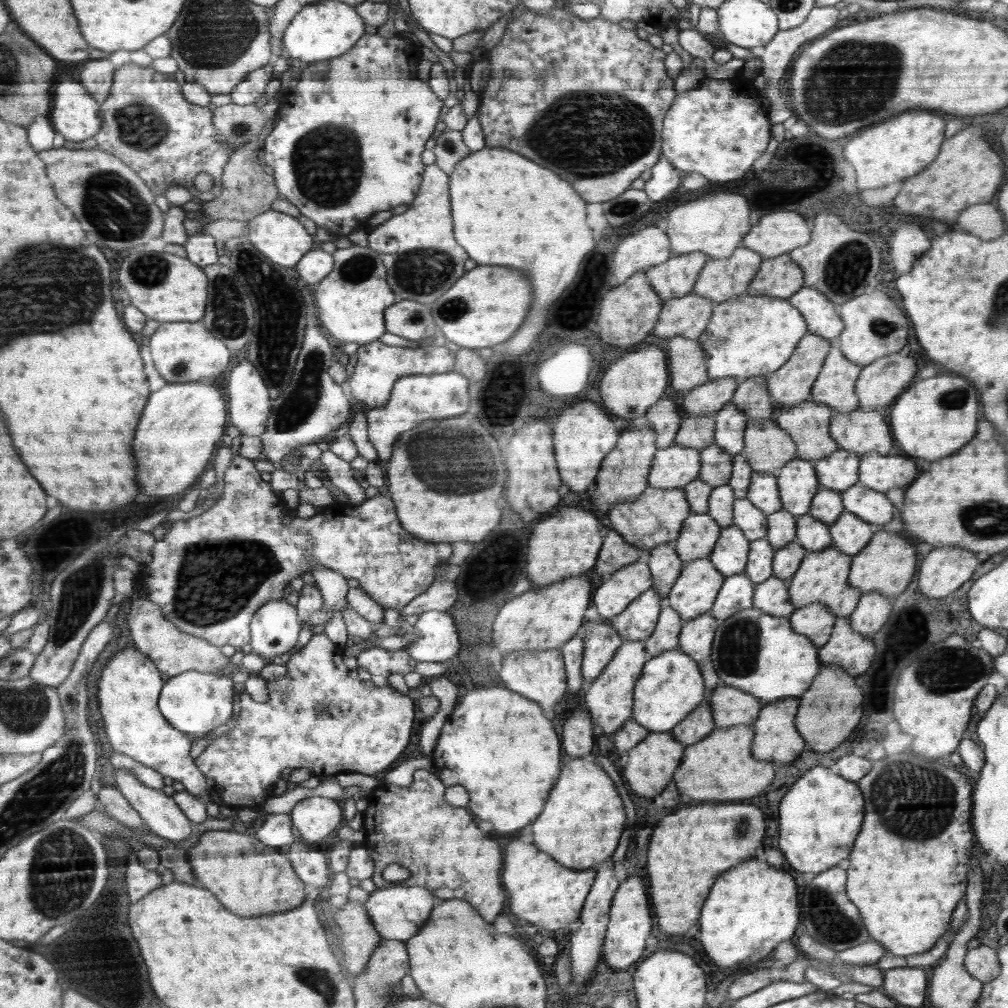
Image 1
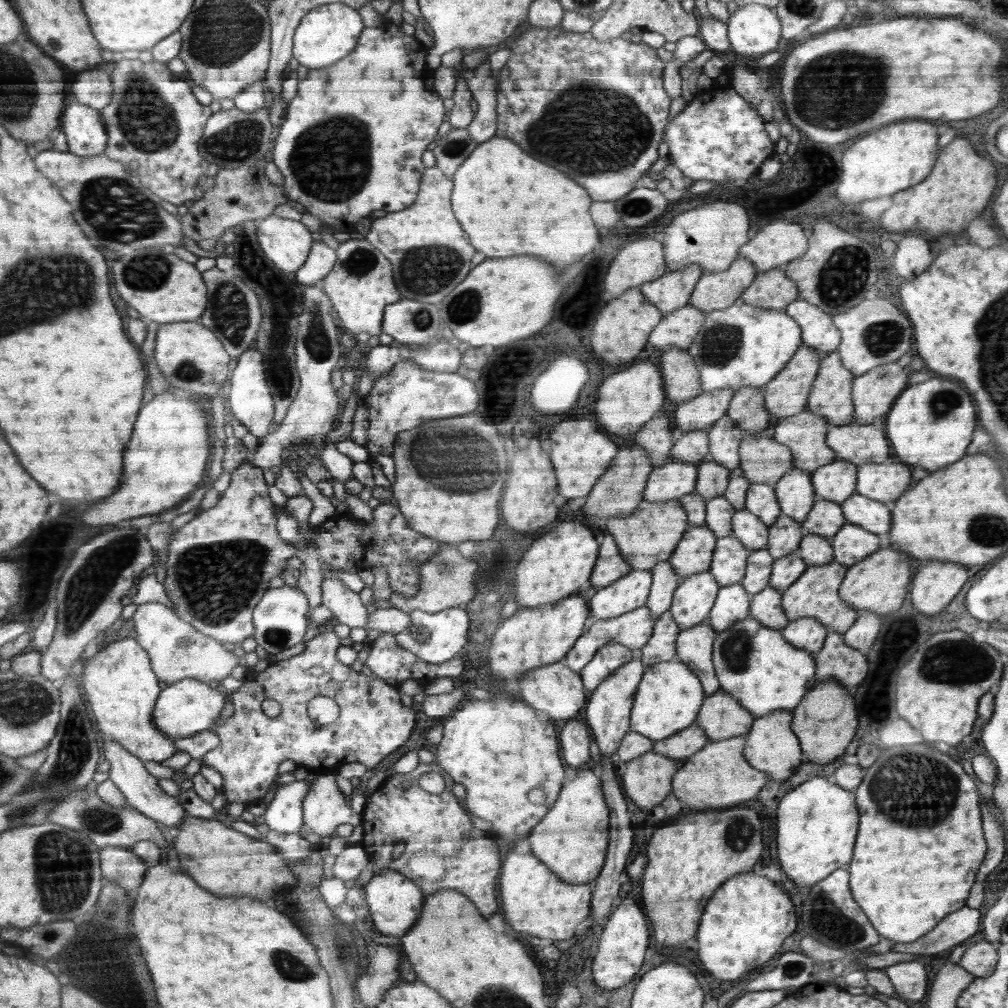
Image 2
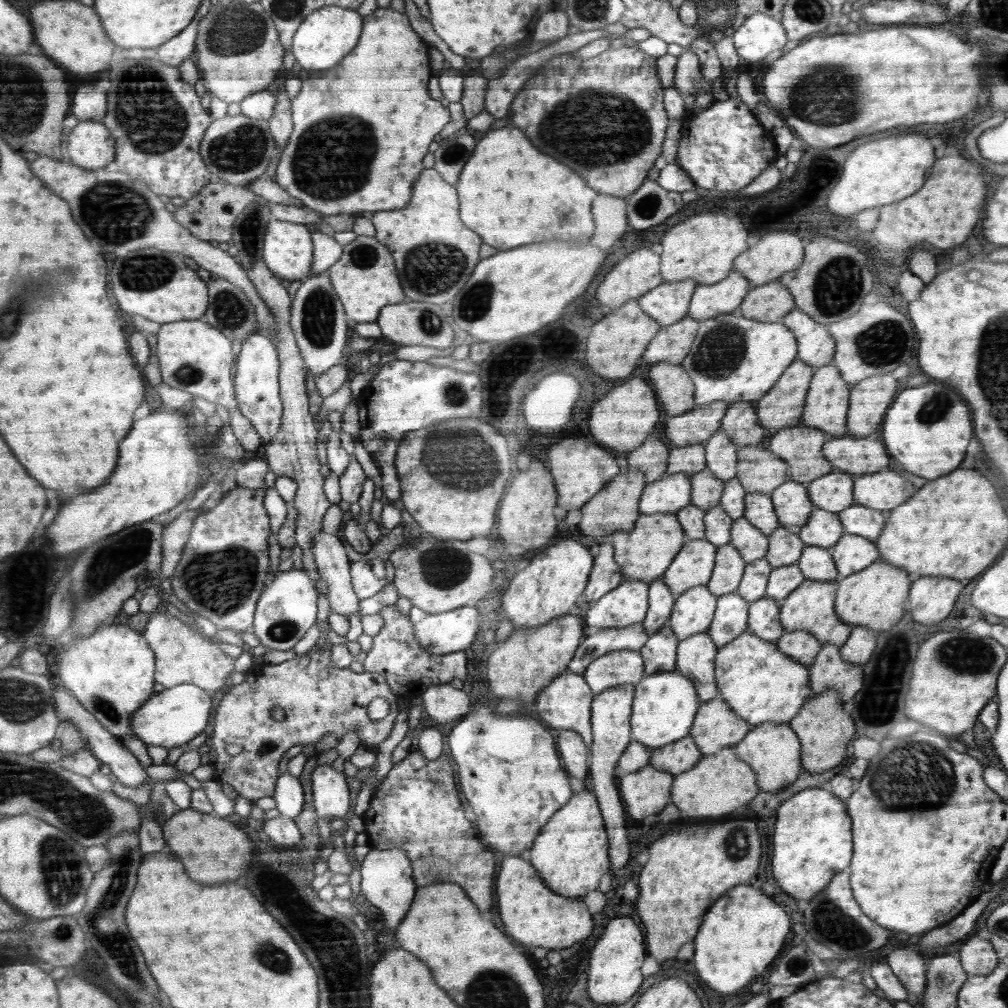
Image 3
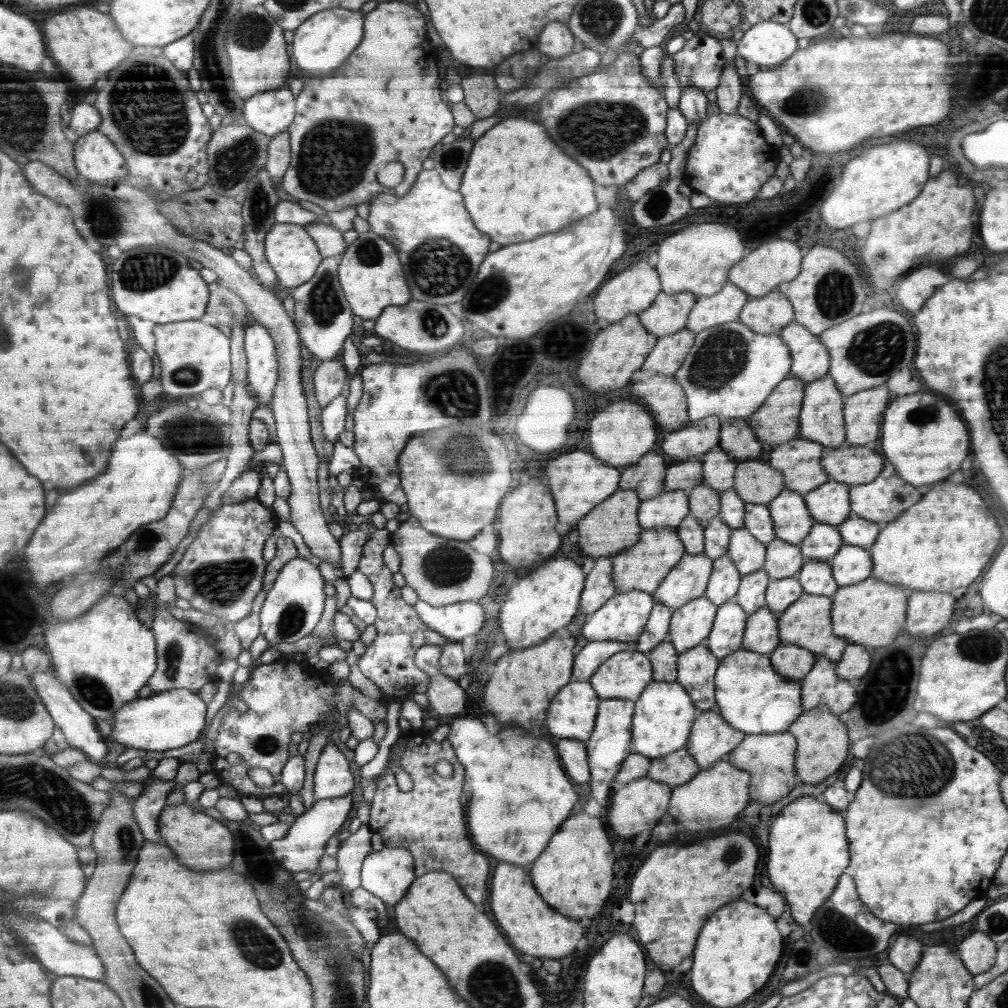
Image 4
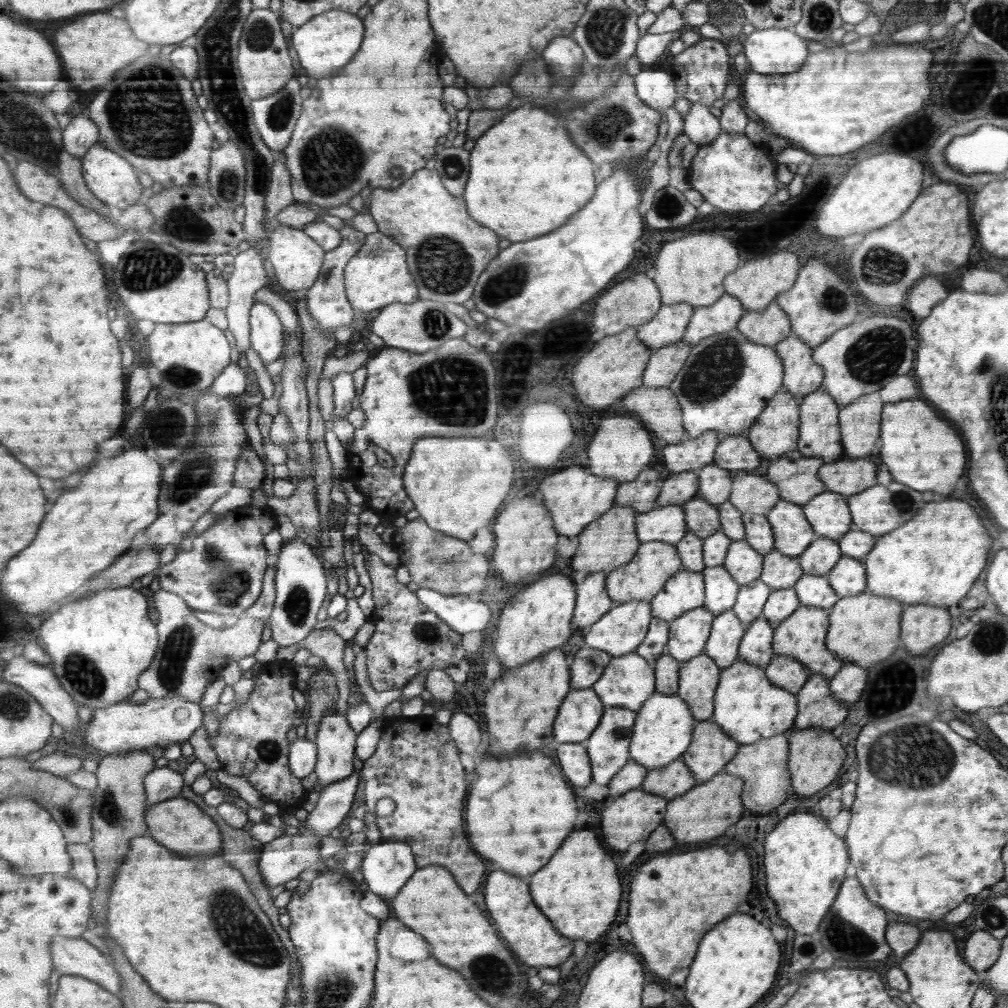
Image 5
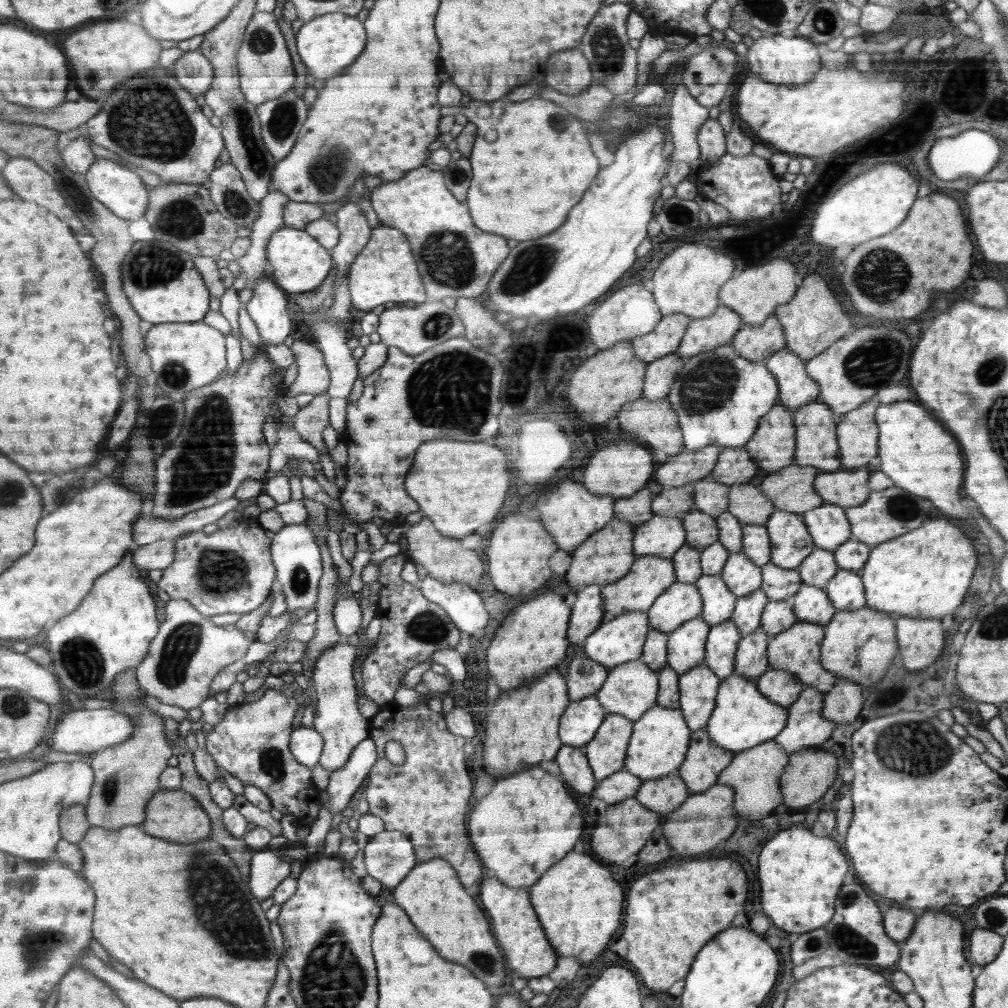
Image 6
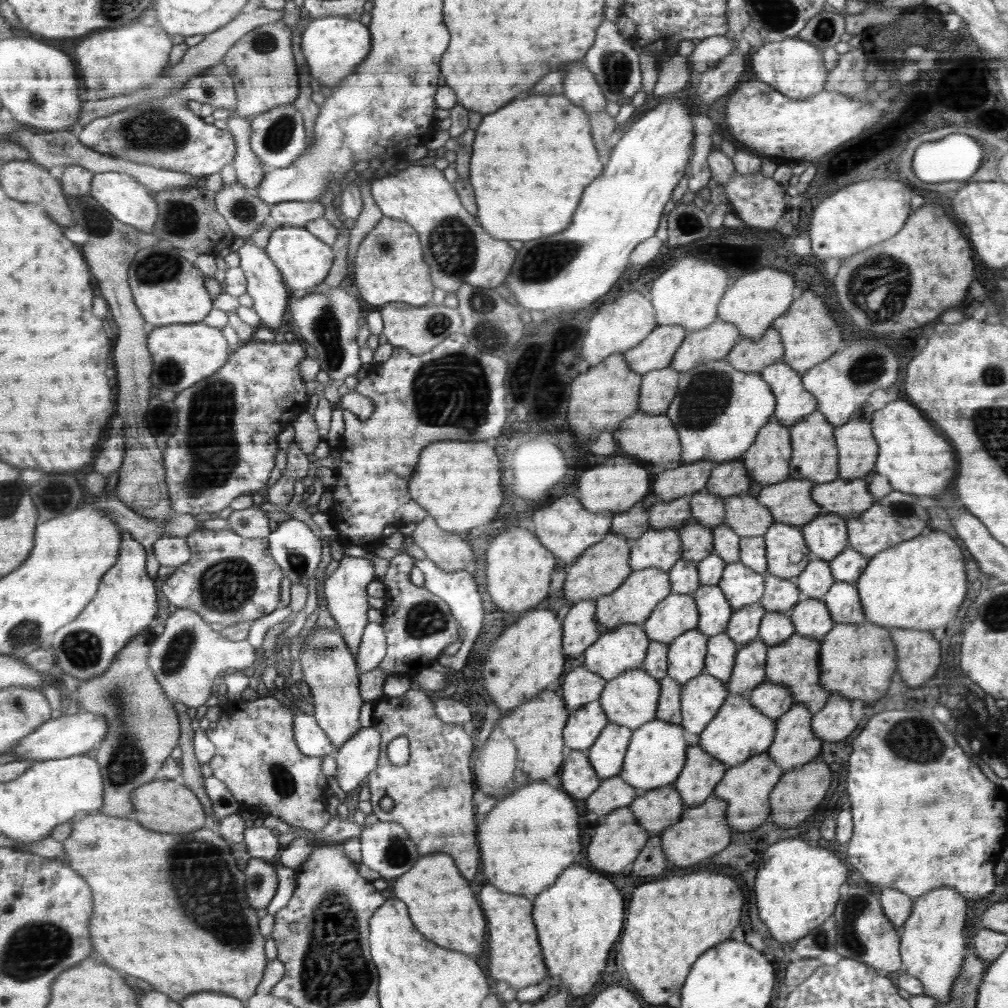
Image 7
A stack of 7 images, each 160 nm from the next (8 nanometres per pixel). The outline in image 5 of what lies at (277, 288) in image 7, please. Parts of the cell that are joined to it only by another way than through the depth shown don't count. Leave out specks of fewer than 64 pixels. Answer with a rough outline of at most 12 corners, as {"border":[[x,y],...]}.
{"border":[[255,301],[251,348],[264,364],[282,354],[282,324],[270,305]]}

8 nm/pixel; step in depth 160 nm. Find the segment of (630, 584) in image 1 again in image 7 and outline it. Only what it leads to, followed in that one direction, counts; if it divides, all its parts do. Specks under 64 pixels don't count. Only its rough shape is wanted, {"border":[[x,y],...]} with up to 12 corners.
{"border":[[640,624],[603,631],[584,666],[607,682],[642,667],[650,641]]}

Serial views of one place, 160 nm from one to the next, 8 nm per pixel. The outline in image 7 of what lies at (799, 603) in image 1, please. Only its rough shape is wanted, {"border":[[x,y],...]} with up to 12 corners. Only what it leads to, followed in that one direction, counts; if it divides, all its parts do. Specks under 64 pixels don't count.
{"border":[[794,634],[767,652],[767,682],[812,714],[820,687],[822,642]]}

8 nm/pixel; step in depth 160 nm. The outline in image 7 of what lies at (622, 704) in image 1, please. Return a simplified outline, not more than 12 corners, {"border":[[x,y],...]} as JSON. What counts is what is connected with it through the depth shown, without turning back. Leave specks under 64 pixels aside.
{"border":[[608,724],[586,750],[601,780],[622,770],[634,730]]}

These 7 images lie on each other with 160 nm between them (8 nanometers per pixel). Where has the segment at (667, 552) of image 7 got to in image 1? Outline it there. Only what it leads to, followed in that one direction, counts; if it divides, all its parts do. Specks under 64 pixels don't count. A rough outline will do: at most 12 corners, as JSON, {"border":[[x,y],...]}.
{"border":[[658,448],[652,488],[686,488],[699,478],[702,453]]}

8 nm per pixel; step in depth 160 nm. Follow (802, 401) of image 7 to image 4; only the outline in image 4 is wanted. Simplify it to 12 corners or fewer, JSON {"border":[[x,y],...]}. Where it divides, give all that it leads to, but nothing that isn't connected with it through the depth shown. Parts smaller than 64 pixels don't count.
{"border":[[796,322],[780,335],[791,349],[791,376],[810,383],[827,374],[829,349]]}

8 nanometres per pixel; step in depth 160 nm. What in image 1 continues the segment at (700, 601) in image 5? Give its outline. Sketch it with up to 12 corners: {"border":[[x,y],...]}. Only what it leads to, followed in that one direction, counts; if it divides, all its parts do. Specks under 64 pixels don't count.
{"border":[[692,513],[674,541],[684,565],[709,558],[722,529]]}

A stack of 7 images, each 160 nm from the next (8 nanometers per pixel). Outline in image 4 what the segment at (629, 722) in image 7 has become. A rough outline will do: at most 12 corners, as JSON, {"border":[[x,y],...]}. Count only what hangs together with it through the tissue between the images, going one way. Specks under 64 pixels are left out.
{"border":[[628,650],[592,676],[601,699],[638,700],[654,681],[646,653]]}

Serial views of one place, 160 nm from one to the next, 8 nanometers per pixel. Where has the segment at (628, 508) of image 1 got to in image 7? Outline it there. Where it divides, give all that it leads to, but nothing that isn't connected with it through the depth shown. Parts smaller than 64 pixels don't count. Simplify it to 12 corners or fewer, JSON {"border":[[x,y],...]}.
{"border":[[662,568],[632,571],[596,600],[603,631],[640,624],[672,593]]}

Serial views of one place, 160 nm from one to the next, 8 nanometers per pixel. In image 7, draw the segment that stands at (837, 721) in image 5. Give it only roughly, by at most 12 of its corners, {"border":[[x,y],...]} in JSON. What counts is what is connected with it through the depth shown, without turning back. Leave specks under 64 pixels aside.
{"border":[[807,705],[779,717],[767,752],[784,773],[811,763],[823,740]]}

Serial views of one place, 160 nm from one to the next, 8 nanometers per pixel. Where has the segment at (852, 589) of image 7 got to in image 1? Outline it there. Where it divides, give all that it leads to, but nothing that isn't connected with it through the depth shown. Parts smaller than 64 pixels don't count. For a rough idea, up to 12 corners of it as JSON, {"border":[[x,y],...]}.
{"border":[[847,510],[830,525],[832,545],[853,558],[878,527]]}

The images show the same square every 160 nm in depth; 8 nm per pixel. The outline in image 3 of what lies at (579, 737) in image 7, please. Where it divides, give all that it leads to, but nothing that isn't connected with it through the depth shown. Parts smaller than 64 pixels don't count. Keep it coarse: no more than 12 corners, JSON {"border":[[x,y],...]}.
{"border":[[566,670],[537,695],[532,711],[590,746],[591,688]]}

